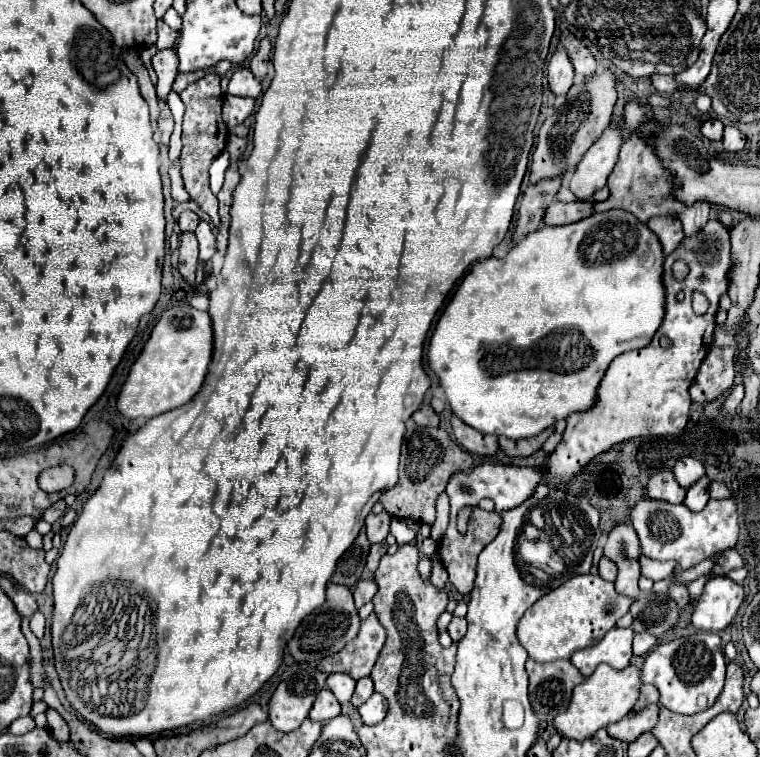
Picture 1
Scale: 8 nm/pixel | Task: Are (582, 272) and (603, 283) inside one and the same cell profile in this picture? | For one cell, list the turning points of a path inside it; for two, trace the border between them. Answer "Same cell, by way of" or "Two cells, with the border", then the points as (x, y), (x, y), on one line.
Same cell, by way of (592, 281)

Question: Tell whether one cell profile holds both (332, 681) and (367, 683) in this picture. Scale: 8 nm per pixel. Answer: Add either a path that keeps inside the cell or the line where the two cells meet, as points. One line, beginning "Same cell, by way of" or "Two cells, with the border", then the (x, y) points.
Two cells, with the border (351, 701), (353, 692), (355, 691), (357, 685), (357, 681)

